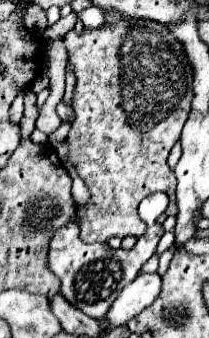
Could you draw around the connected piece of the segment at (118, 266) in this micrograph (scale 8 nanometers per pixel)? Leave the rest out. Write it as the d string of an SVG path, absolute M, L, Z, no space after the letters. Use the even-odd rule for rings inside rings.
M155 192L147 196L138 206L139 217L146 223L145 235L139 237L137 245L133 249L111 249L105 243L83 243L79 239L79 225L77 221L71 221L67 227L63 227L61 231L57 231L51 239L51 247L49 247L49 267L51 271L61 279L61 295L79 311L83 311L89 317L95 319L103 319L103 315L109 311L111 303L117 299L117 295L121 293L121 289L131 283L143 263L155 253L157 243L161 239L161 235L165 233L163 227L156 222L158 216L163 214L169 204L168 196L163 192ZM99 261L99 269L97 263ZM85 267L85 271L81 271Z

